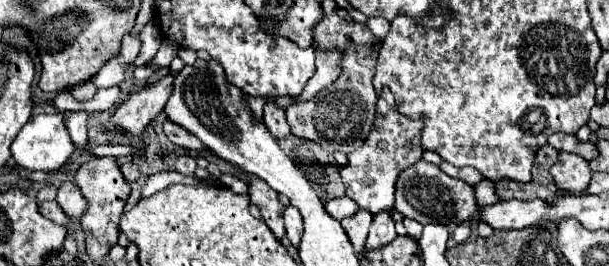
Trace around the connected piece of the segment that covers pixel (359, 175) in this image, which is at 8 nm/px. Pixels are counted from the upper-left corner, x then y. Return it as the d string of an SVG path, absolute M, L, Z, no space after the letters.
M383 92L377 102L377 120L373 132L369 134L369 140L365 140L361 148L351 152L349 166L341 168L341 178L347 188L347 196L355 200L359 208L371 212L373 216L393 208L393 184L397 182L399 172L405 170L409 164L421 160L423 154L419 142L421 138L417 136L417 132L421 132L421 124L417 124L417 120L405 120L405 116L397 112L393 94Z

